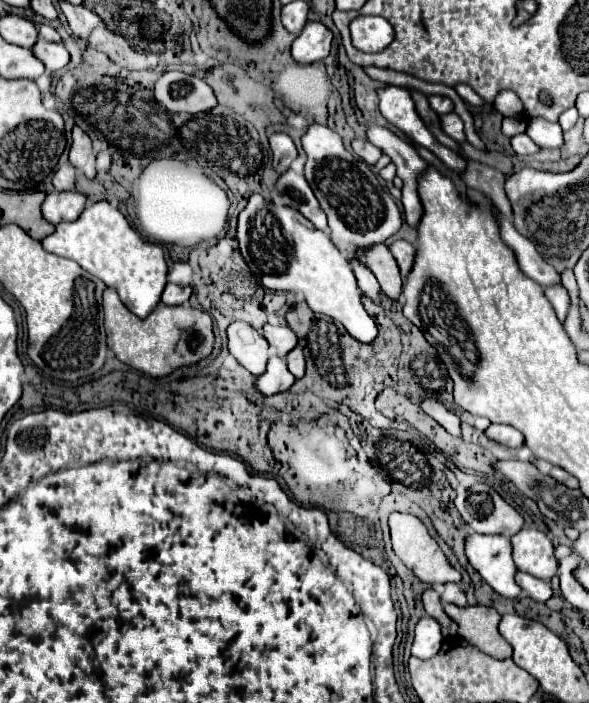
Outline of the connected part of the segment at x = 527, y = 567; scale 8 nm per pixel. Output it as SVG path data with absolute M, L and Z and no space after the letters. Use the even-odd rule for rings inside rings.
M524 526L518 534L510 538L510 542L514 550L514 564L518 570L542 580L550 580L556 574L558 560L554 556L552 542L542 530L534 526Z

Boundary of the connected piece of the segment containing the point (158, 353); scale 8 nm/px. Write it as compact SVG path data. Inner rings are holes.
M112 288L104 292L102 306L104 306L104 326L108 334L108 348L116 354L120 362L154 378L168 376L182 366L198 364L214 350L212 318L204 310L160 304L148 318L142 320L134 316L120 302L118 292Z

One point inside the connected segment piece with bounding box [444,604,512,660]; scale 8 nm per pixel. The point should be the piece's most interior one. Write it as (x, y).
(478, 625)

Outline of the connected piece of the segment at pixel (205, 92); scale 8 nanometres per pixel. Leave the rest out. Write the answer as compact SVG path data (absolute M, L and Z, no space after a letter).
M178 70L166 72L156 82L154 94L168 112L198 114L216 106L216 96L204 80Z

